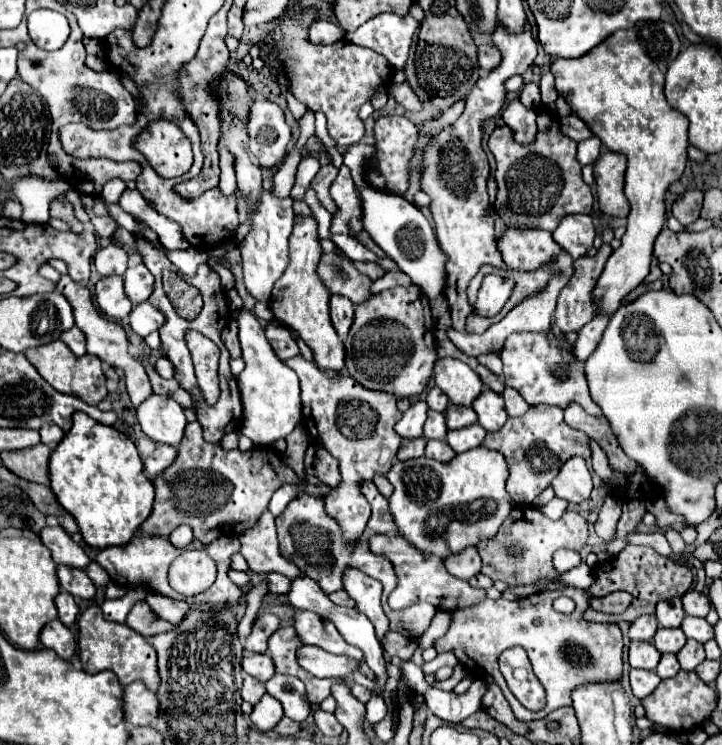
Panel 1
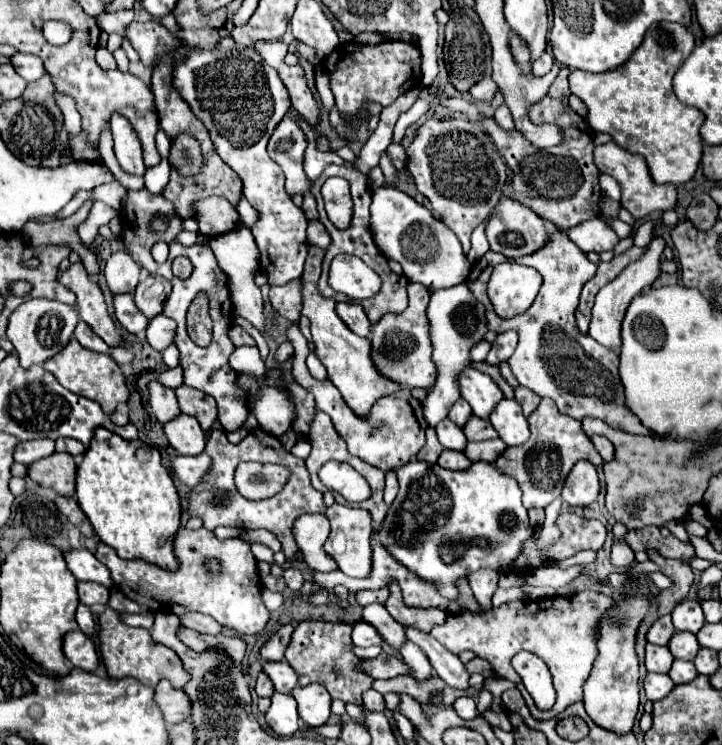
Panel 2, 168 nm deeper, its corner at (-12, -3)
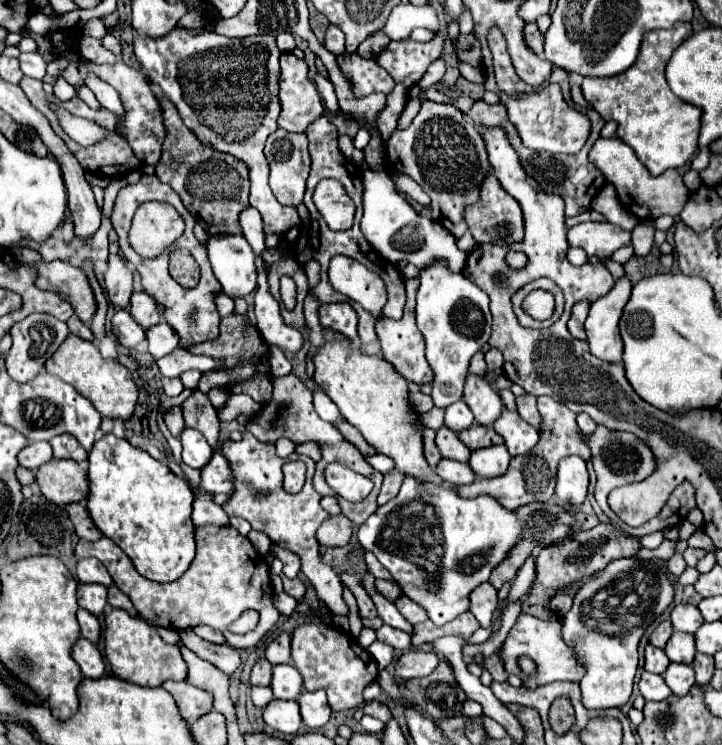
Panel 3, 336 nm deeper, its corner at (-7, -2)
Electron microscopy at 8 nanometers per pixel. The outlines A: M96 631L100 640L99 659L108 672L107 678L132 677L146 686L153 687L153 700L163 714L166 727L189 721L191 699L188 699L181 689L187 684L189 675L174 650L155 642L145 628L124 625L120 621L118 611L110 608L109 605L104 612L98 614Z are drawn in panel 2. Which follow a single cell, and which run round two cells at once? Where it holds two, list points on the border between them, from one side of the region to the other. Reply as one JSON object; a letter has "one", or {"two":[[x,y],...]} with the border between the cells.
{"A":{"two":[[153,687],[161,679],[165,678],[173,686],[180,689]]}}

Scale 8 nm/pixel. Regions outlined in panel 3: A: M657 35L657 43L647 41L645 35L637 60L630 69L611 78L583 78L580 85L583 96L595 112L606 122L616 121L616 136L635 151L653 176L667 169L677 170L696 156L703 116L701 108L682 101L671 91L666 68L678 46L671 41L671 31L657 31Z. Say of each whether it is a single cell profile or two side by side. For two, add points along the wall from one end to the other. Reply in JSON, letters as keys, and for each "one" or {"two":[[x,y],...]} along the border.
{"A":"one"}

